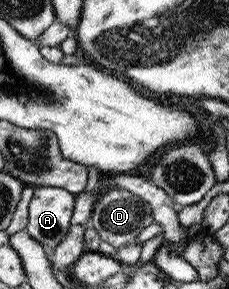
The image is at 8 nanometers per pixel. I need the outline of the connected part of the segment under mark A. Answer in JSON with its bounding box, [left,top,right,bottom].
[26,187,75,255]

